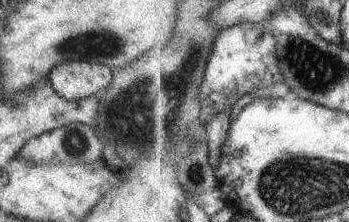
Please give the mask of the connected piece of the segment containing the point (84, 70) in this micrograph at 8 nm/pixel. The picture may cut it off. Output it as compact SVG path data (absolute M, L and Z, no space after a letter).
M72 60L56 64L47 74L47 82L64 100L80 101L106 88L112 81L110 67L105 65Z

